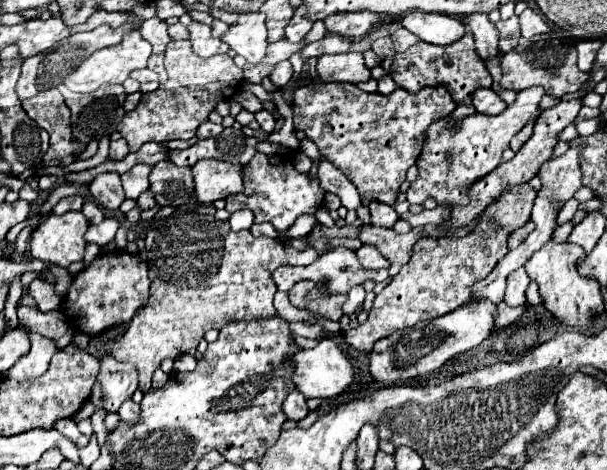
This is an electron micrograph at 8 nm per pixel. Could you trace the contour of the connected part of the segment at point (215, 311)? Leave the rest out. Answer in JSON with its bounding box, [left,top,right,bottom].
[111,210,317,392]

